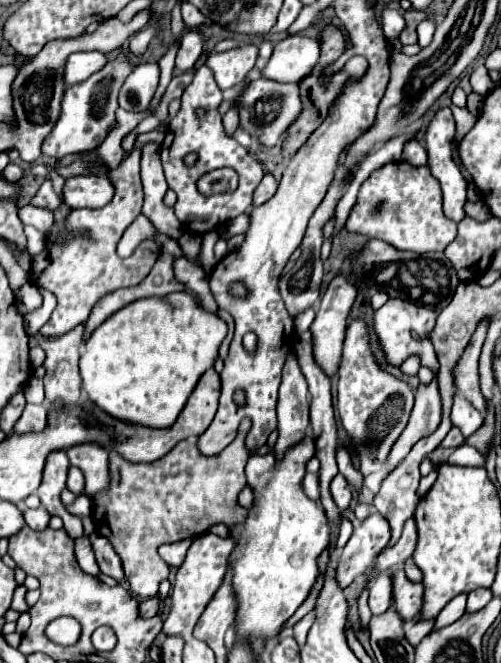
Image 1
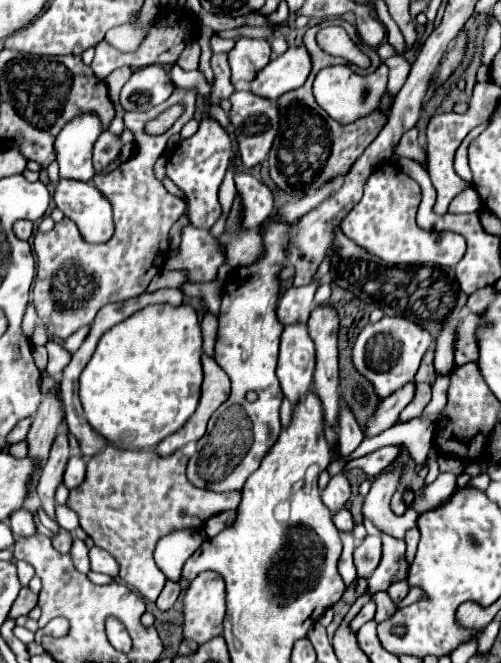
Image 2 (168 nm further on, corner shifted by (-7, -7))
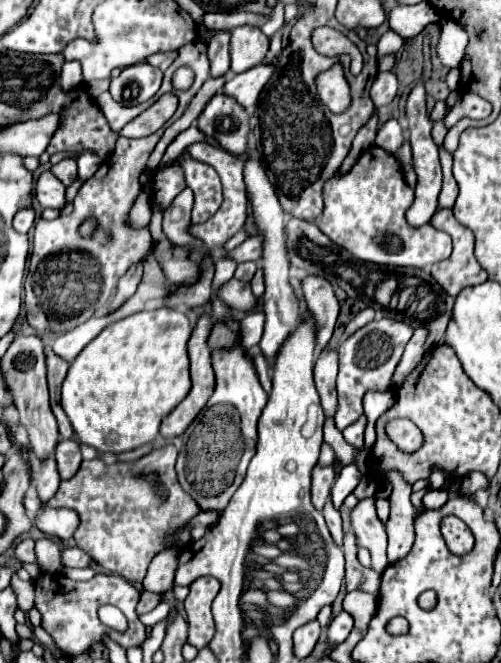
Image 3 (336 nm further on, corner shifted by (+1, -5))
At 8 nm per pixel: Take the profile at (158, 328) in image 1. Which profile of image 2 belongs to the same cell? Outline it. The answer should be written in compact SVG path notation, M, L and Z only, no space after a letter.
M148 305L140 311L136 311L132 317L128 317L126 321L114 325L112 329L108 329L102 337L100 343L92 355L92 359L88 361L88 365L84 367L82 375L80 375L80 403L86 415L86 421L90 423L90 427L102 435L108 443L114 443L118 449L144 449L144 447L156 447L162 439L166 439L168 435L176 433L186 419L196 411L198 399L200 399L200 385L202 385L202 365L200 365L200 357L202 357L202 331L200 331L200 321L196 311L190 305L180 305L180 307L172 307L172 305Z

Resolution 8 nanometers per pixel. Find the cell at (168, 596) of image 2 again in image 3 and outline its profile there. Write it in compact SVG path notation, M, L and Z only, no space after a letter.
M176 549L160 551L148 567L148 575L142 583L144 589L150 593L158 593L158 595L170 591L174 585L176 563L178 563L178 551Z

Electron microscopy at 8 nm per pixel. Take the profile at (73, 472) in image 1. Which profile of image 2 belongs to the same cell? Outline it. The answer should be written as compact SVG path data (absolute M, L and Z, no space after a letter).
M72 455L64 471L64 485L68 489L78 487L84 481L84 475L86 475L86 459L82 459L82 455Z

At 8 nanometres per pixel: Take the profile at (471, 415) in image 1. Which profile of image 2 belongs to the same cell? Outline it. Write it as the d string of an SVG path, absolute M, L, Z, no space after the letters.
M384 317L378 323L366 325L354 341L352 347L352 365L354 369L370 381L378 399L386 399L408 381L414 379L422 355L428 351L432 337L416 323L404 317Z

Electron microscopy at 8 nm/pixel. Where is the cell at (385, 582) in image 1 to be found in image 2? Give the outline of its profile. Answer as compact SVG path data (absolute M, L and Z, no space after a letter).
M370 601L370 603L366 603L362 609L360 609L360 613L350 621L350 631L358 631L364 623L368 623L370 619L374 619L374 613L376 613L376 605Z

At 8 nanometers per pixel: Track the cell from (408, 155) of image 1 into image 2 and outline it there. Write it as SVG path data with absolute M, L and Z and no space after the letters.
M408 129L404 133L404 137L398 141L398 145L394 147L394 153L398 157L412 157L416 161L420 161L424 165L426 161L426 155L424 155L424 149L418 145L418 131L416 129Z

